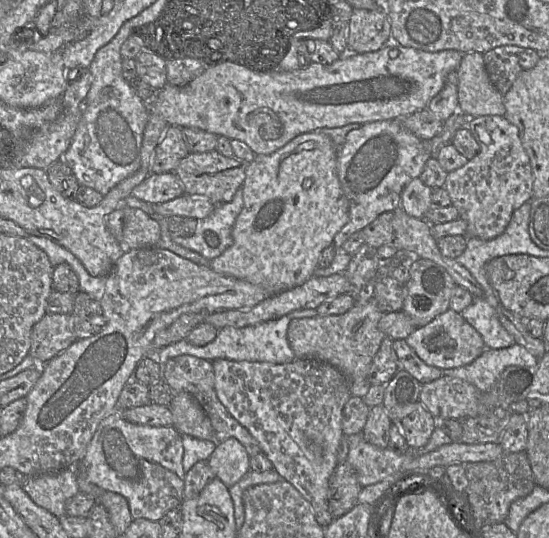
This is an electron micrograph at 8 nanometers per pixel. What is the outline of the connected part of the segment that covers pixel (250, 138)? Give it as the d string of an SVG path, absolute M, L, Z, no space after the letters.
M390 37L386 42L386 45L377 51L367 53L343 52L340 53L340 58L331 64L323 65L312 62L307 67L294 71L253 71L245 66L228 61L208 67L201 75L185 86L174 86L167 84L164 88L155 93L155 97L150 102L146 103L148 105L149 113L158 113L162 115L170 126L195 128L213 133L217 136L225 136L230 140L240 140L246 143L253 150L255 155L266 155L282 148L298 135L311 132L316 129L343 127L351 123L365 124L374 121L401 119L405 116L427 108L432 98L443 88L448 74L452 71L457 71L463 54L464 53L462 52L450 49L438 52L427 52L411 47L404 47Z

